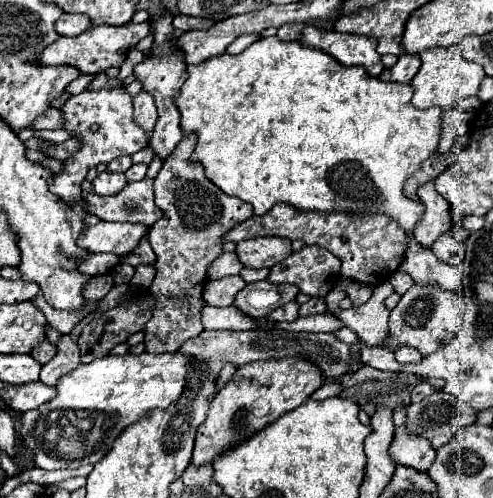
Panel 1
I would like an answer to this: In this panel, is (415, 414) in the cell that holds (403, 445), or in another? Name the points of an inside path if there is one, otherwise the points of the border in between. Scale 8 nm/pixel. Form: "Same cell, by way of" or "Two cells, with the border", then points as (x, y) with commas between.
Two cells, with the border (405, 406), (406, 431), (409, 434), (425, 437), (430, 442), (432, 449), (436, 450)

